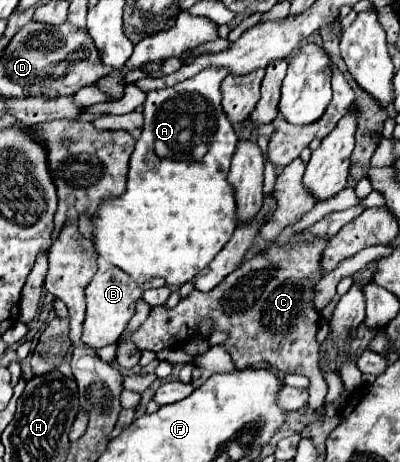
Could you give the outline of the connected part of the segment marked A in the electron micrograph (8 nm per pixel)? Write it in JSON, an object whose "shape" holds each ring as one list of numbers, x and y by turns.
{"shape":[[210,66,172,88,146,92,142,112,144,128,130,158,126,192,118,198,104,198,96,218,92,218,98,256,106,258,140,284,160,276,168,286,182,286,212,262,236,230,236,192,227,175,238,136,228,116,222,112,220,84,226,76,228,72,224,66]]}

